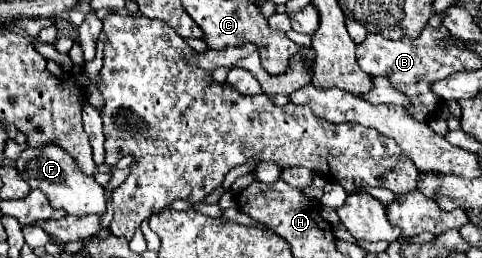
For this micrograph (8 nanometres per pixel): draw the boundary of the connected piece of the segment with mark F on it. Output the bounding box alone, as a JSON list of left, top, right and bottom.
[16,146,106,216]

